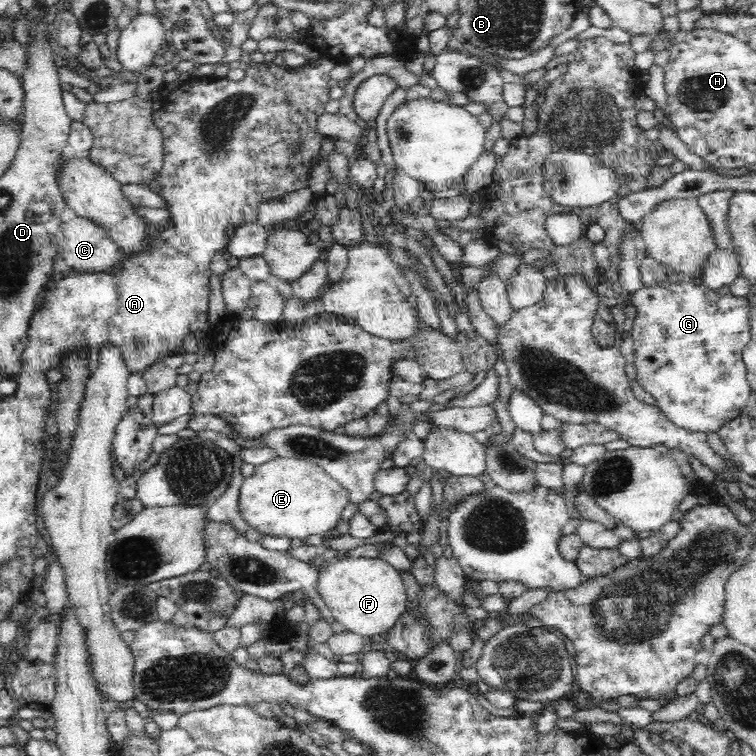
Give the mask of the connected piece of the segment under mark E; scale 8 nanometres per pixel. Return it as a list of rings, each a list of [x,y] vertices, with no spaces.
[[[272,458],[255,466],[254,473],[243,479],[238,488],[238,511],[247,528],[253,528],[262,536],[303,538],[329,535],[341,519],[343,509],[349,504],[346,490],[328,473],[312,462],[296,458]]]

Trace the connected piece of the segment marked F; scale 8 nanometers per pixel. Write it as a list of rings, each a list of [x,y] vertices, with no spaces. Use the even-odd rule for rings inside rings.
[[[344,558],[340,560],[332,560],[329,564],[319,570],[319,589],[320,594],[330,607],[332,616],[335,622],[340,623],[349,633],[358,635],[359,637],[366,637],[368,640],[383,640],[389,630],[400,620],[400,617],[405,613],[407,607],[407,590],[403,583],[402,573],[396,570],[392,565],[380,561],[376,558]]]

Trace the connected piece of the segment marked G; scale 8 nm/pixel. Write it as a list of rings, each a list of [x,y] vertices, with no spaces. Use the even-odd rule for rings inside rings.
[[[684,279],[678,282],[650,282],[646,284],[641,282],[640,288],[634,290],[628,296],[626,305],[632,306],[636,310],[636,316],[632,318],[632,330],[629,334],[634,341],[634,356],[632,356],[632,364],[634,364],[634,374],[636,374],[636,382],[640,385],[640,388],[647,392],[656,400],[656,407],[668,418],[669,422],[672,422],[675,426],[681,429],[688,430],[694,434],[710,434],[718,433],[718,430],[722,426],[728,425],[728,422],[736,420],[738,416],[742,416],[742,410],[746,408],[750,396],[752,396],[752,386],[748,383],[748,368],[743,361],[743,354],[745,348],[751,339],[751,310],[755,305],[750,302],[745,296],[734,296],[730,292],[722,294],[717,289],[708,288],[704,283],[694,284],[692,279]]]

